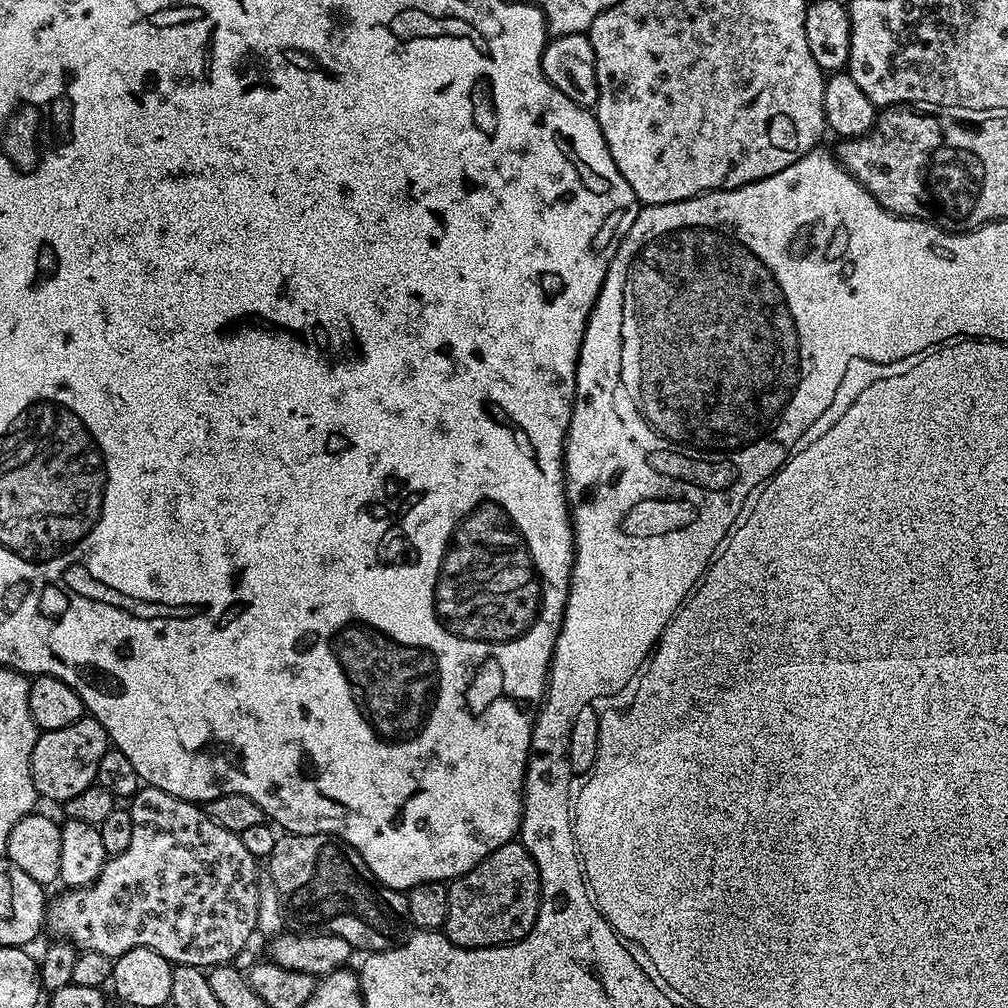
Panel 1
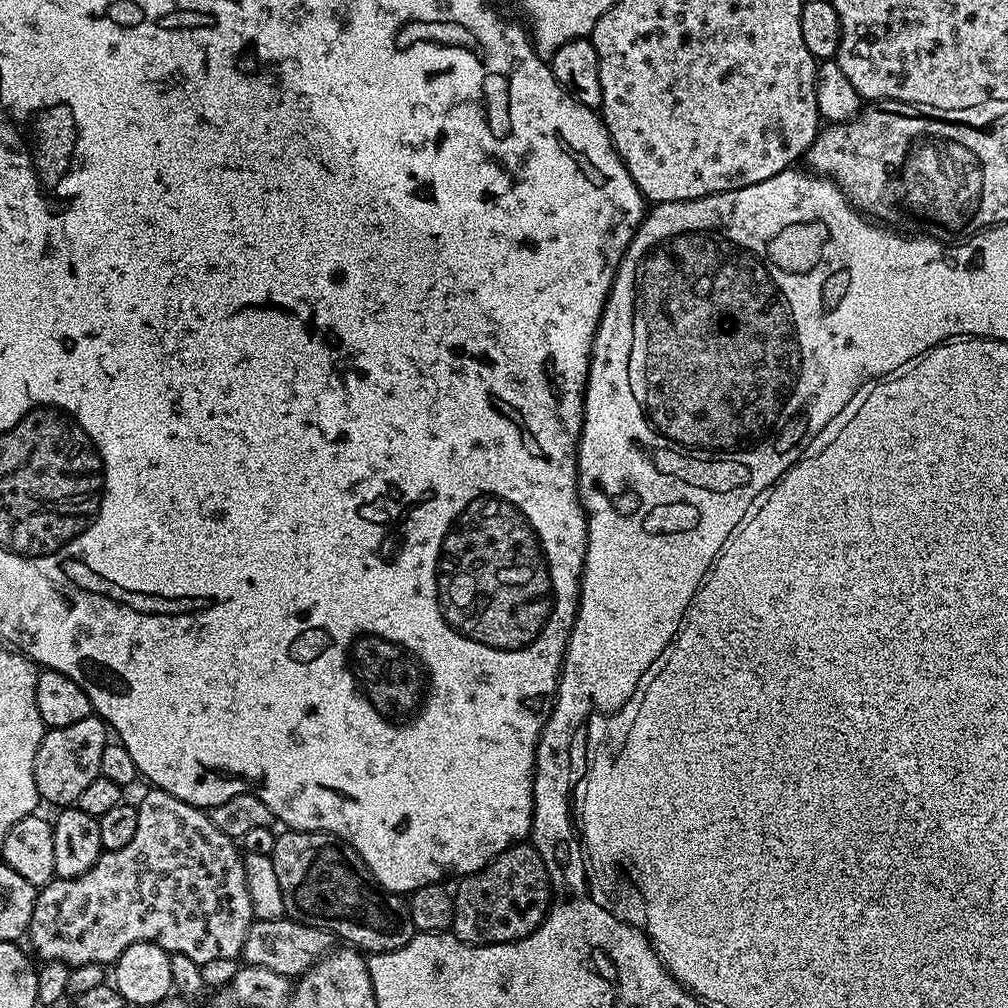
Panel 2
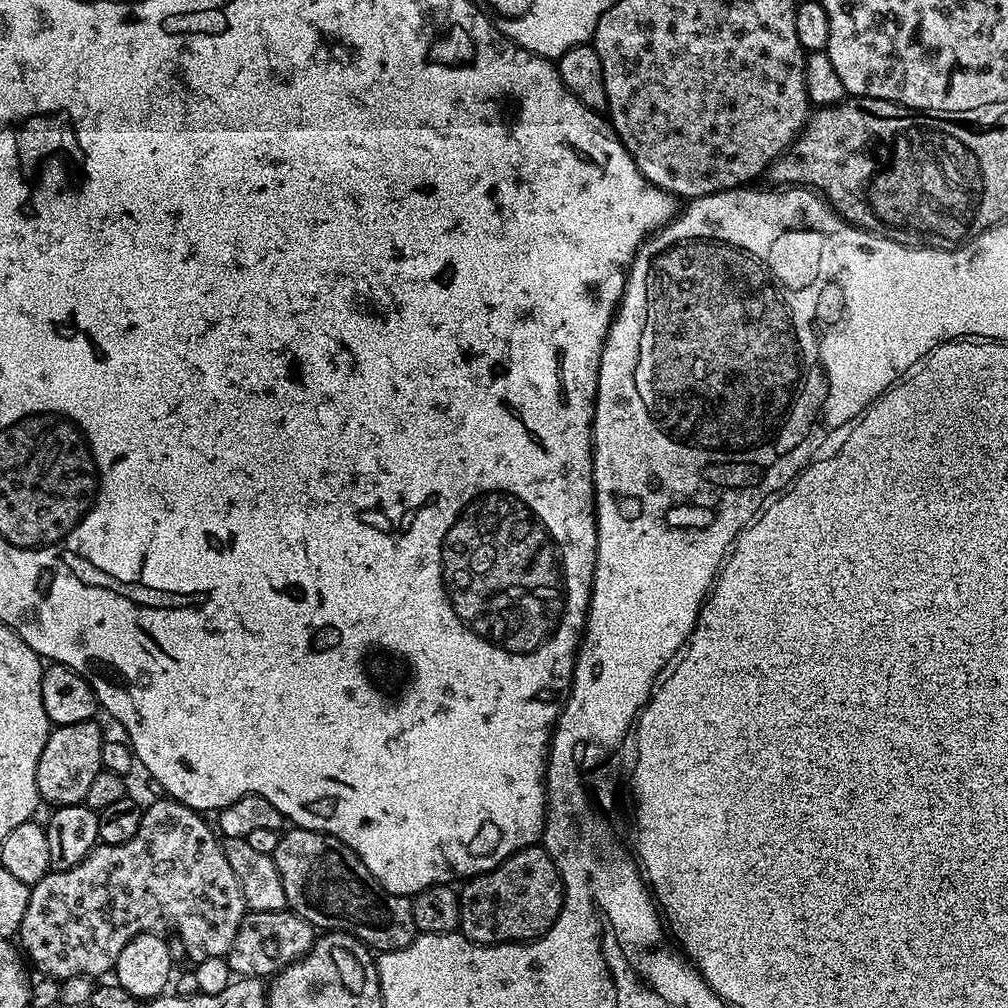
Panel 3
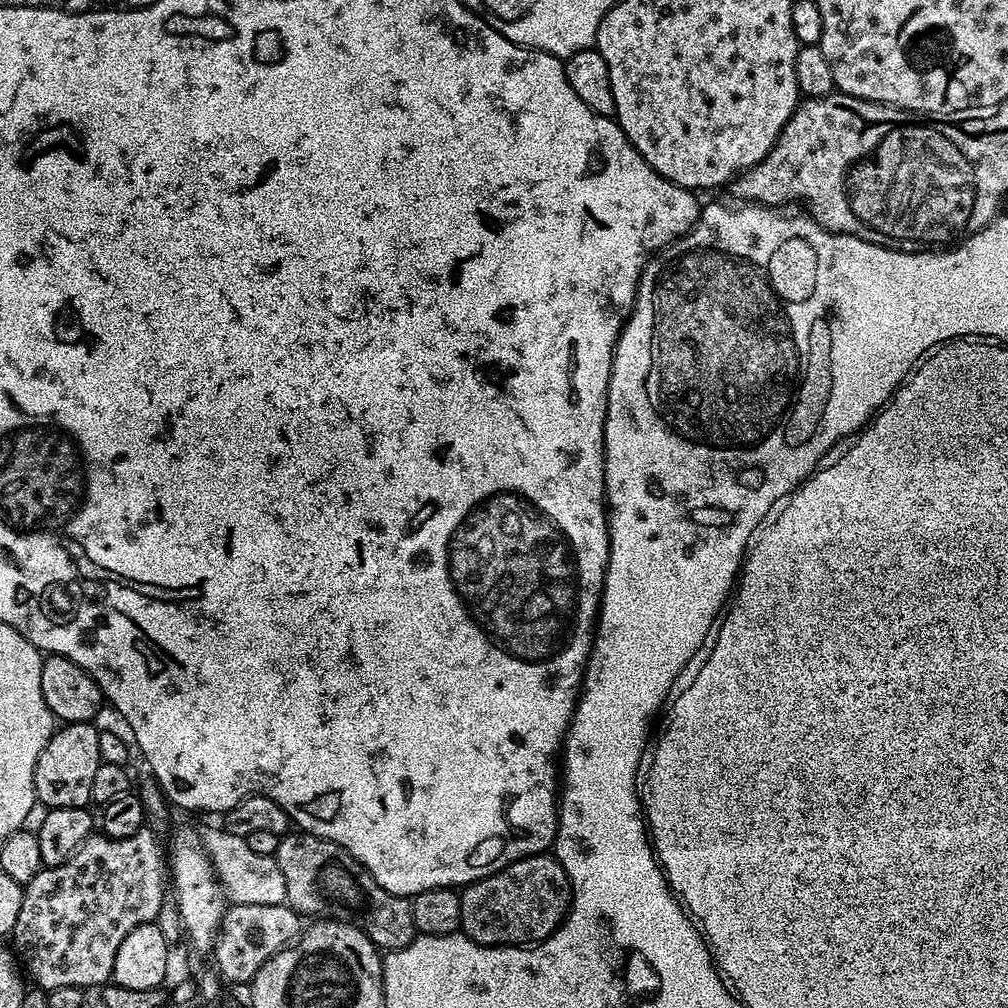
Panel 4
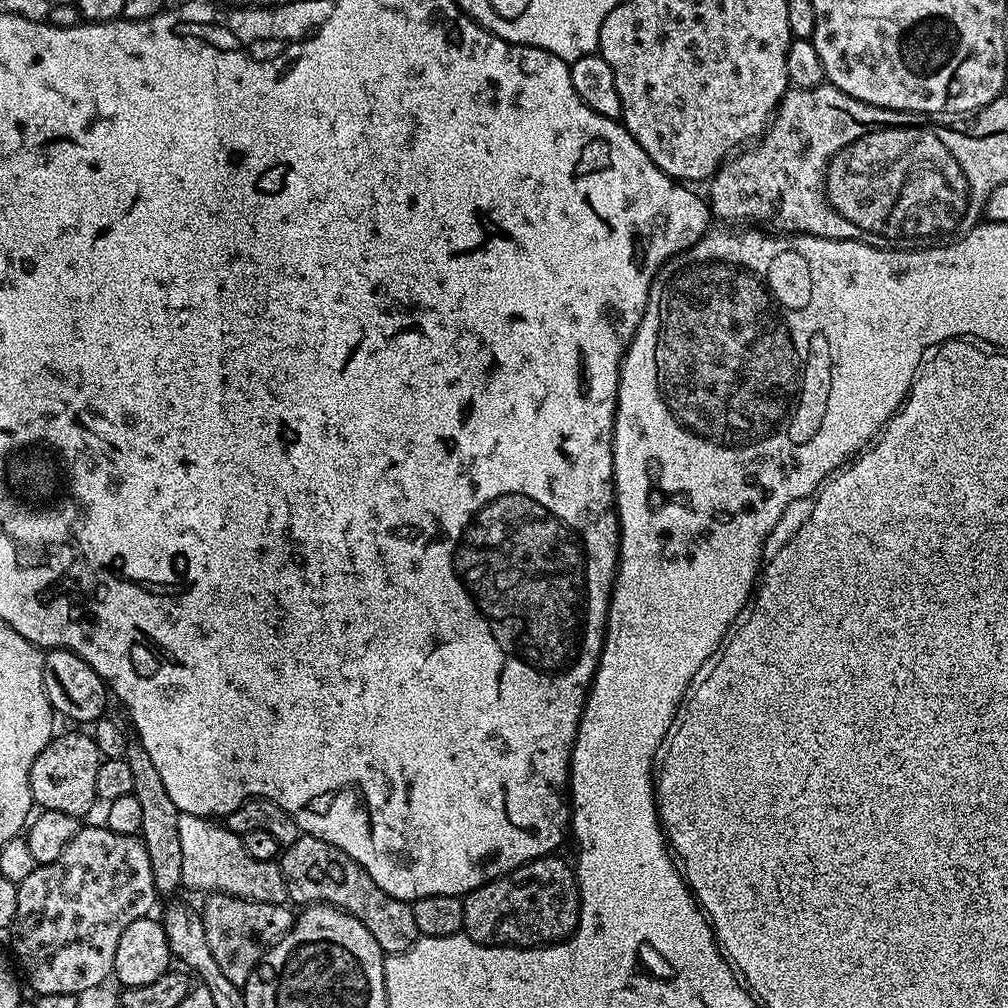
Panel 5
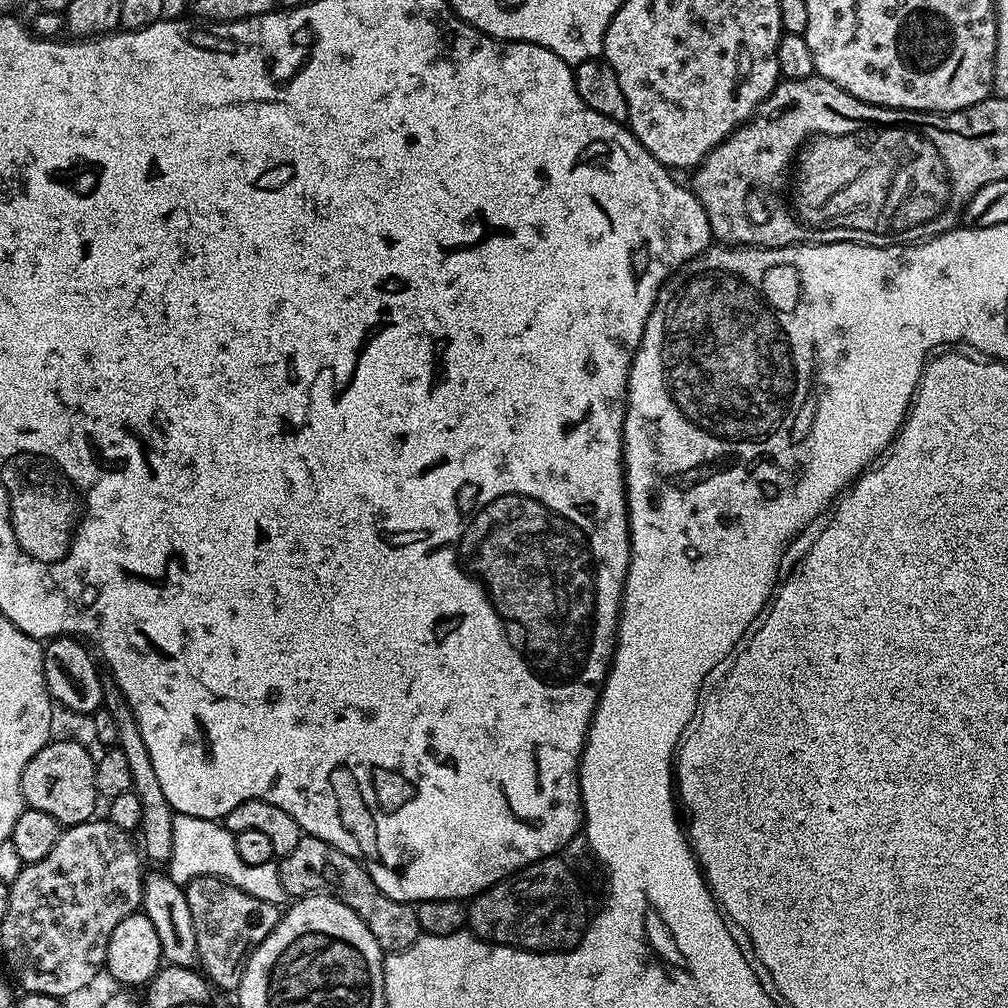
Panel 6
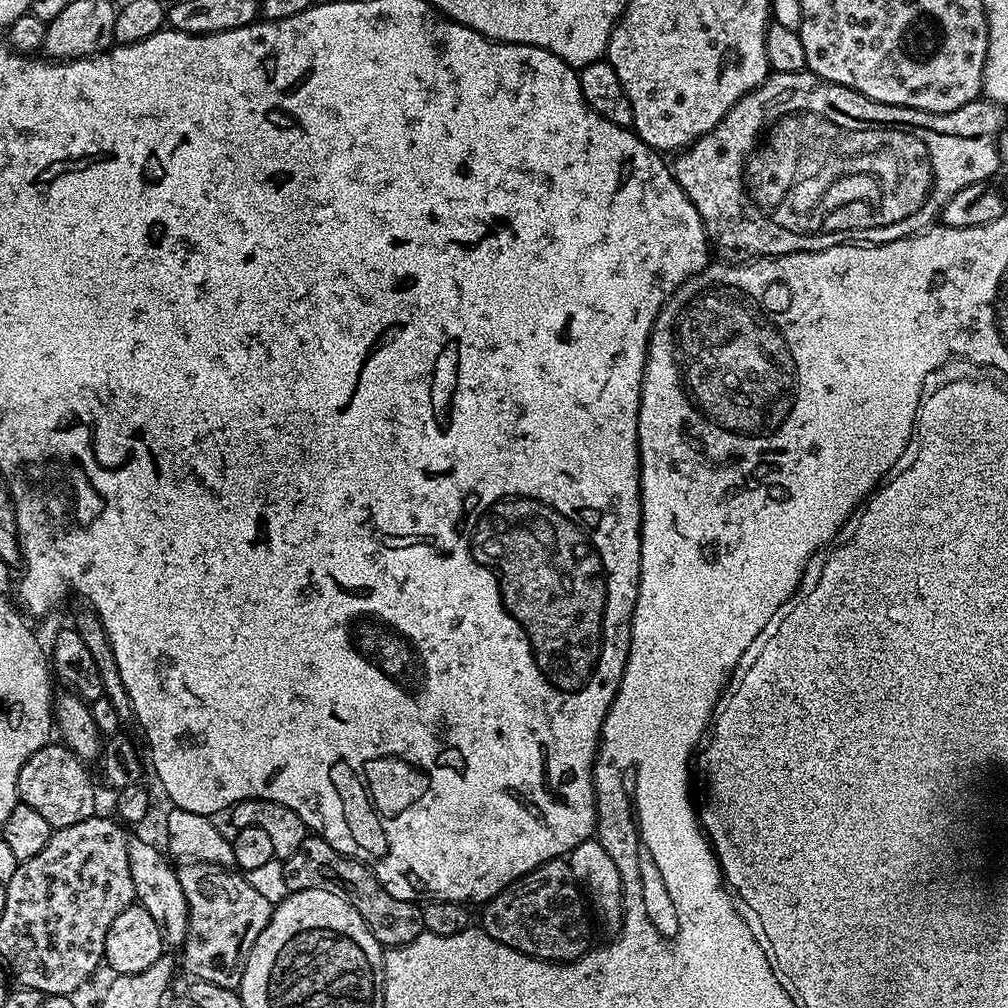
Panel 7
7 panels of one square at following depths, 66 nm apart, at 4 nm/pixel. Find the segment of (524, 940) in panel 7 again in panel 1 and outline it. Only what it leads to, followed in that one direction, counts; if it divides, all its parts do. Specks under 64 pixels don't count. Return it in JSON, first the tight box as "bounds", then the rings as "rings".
{"bounds":[442,842,540,948],"rings":[[[519,842],[498,846],[478,866],[466,874],[457,876],[448,884],[449,906],[442,931],[448,941],[460,948],[499,948],[502,944],[512,944],[523,940],[536,924],[540,909],[540,875],[534,858]]]}

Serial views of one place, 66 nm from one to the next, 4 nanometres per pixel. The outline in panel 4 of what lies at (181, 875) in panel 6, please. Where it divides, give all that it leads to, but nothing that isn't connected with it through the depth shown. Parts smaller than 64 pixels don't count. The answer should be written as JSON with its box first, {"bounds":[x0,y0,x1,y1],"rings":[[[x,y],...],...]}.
{"bounds":[204,828,286,905],"rings":[[[223,828],[204,832],[204,851],[212,862],[224,888],[225,899],[240,905],[280,905],[286,902],[286,878],[273,855],[258,854],[250,848],[247,837],[230,834]]]}

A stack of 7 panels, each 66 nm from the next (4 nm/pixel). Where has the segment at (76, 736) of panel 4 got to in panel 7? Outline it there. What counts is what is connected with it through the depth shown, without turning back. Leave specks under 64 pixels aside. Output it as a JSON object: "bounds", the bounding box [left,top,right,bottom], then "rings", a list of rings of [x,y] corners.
{"bounds":[16,742,97,830],"rings":[[[49,742],[42,750],[35,752],[22,766],[18,774],[16,794],[19,803],[30,806],[50,822],[55,830],[74,826],[97,815],[96,788],[88,777],[85,761],[79,760],[69,748],[60,742]]]}

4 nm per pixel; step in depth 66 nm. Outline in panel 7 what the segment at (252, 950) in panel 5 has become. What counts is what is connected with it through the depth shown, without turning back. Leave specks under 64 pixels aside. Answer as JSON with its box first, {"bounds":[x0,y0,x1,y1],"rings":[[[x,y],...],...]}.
{"bounds":[178,860,274,990],"rings":[[[194,860],[181,863],[178,871],[182,882],[182,894],[188,903],[188,935],[182,945],[184,968],[188,971],[185,973],[193,980],[205,980],[233,990],[239,989],[250,950],[254,942],[258,942],[258,934],[266,930],[266,922],[270,922],[274,905],[254,890],[247,875],[231,867]]]}

